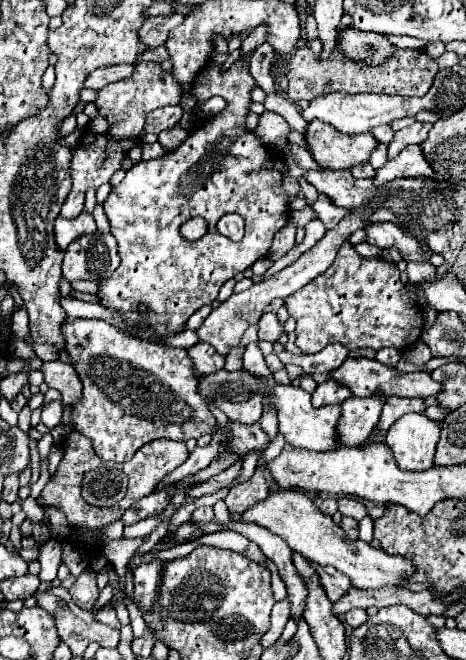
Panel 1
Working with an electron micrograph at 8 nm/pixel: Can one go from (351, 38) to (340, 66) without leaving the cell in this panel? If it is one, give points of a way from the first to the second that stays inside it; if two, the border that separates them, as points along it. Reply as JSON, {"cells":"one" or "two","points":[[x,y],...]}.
{"cells":"two","points":[[336,45],[345,56],[349,57],[349,60],[360,60],[370,65],[384,64],[384,61],[387,61],[387,58],[391,57],[397,48]]}

